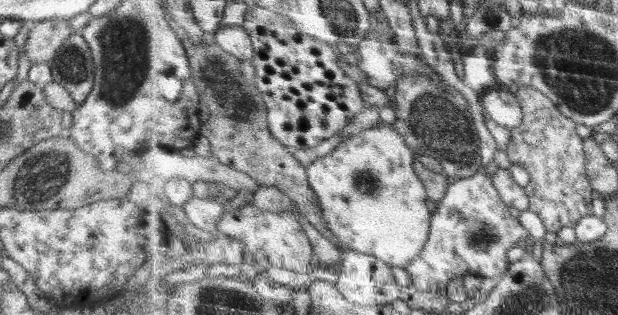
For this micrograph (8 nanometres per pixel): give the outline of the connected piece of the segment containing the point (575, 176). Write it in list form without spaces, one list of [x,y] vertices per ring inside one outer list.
[[[523,85],[517,96],[526,116],[521,126],[512,129],[513,142],[507,152],[512,164],[526,169],[531,176],[531,182],[526,186],[531,201],[530,210],[544,220],[547,230],[551,232],[561,232],[566,226],[575,227],[582,218],[593,215],[594,185],[588,176],[586,139],[577,132],[577,123],[565,116],[562,109],[537,88]]]

